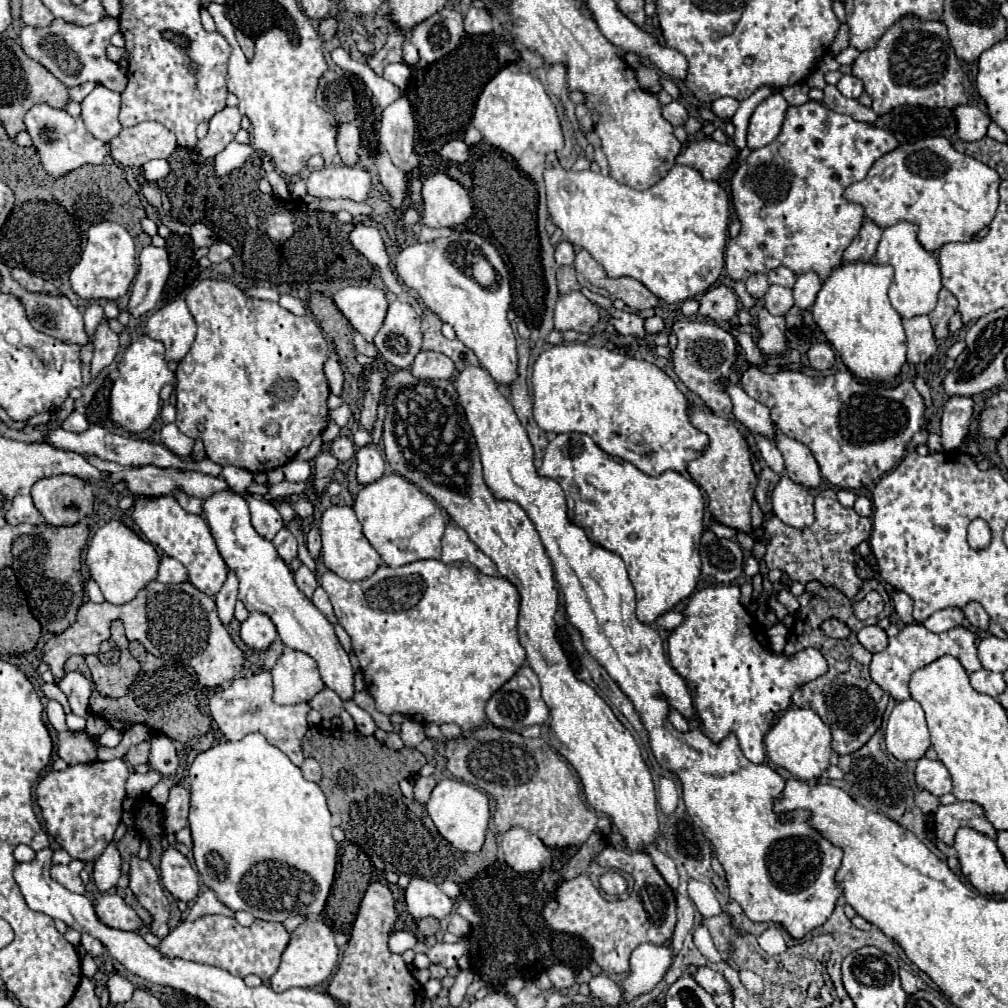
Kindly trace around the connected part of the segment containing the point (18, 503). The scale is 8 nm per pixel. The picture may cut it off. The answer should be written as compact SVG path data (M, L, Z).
M18 494L12 508L6 512L6 522L16 526L16 524L22 524L22 522L28 522L28 524L38 524L40 522L40 512L36 510L34 502L32 502L32 496L24 496L24 494Z

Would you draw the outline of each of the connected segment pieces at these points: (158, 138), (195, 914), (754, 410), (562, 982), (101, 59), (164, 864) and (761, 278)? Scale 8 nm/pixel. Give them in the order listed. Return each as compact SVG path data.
M140 122L122 128L110 142L110 156L122 166L138 168L152 158L168 158L176 146L174 132L168 132L168 128L158 122Z
M206 890L198 896L196 904L192 906L192 910L188 912L188 920L196 920L204 914L224 914L224 916L234 916L234 912L230 908L226 908L222 902L218 902L216 894L212 890Z
M724 380L724 392L728 392L732 404L734 404L734 416L736 420L740 420L750 432L758 432L764 434L768 438L774 438L774 424L770 420L770 412L768 408L764 408L764 404L752 400L742 388L740 384L732 382L732 380Z
M550 966L548 968L548 976L552 980L552 984L562 990L562 988L572 988L576 984L574 980L574 972L568 966Z
M56 18L46 28L24 26L20 32L20 46L26 52L26 56L30 56L32 60L38 60L68 88L92 80L92 82L100 82L108 90L114 90L120 94L120 92L124 92L128 78L118 68L118 64L108 60L108 56L106 56L106 46L110 44L110 36L114 32L118 32L118 22L112 18L102 20L98 24L90 24L90 26L78 26L78 24Z
M168 844L166 852L162 854L160 874L166 890L182 902L190 902L198 896L198 874L188 862L184 854L180 854L172 844Z
M752 274L748 280L746 280L746 288L750 292L752 298L762 298L768 290L768 280L764 274Z

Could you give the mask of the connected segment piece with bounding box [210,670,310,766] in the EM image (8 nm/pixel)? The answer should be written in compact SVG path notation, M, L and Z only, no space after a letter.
M268 670L260 674L252 674L248 678L236 678L226 688L218 688L210 698L210 716L218 730L226 740L242 740L246 734L260 732L266 740L280 748L296 766L304 762L300 742L308 730L306 716L310 712L310 704L300 702L294 706L278 706L272 700L272 676Z

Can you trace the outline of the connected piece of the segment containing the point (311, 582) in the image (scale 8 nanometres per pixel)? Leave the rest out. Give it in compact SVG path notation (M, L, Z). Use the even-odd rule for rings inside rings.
M304 564L296 570L296 586L298 586L308 598L312 598L312 592L314 592L316 586L318 586L316 574L314 574L308 566L304 566Z

